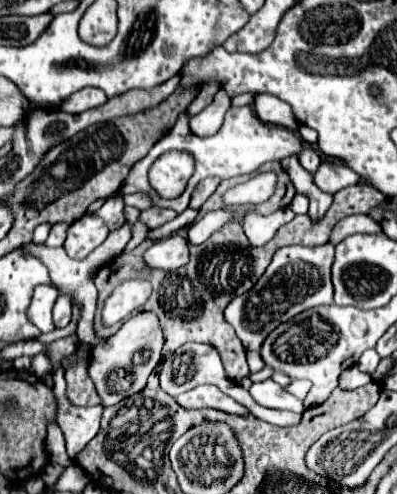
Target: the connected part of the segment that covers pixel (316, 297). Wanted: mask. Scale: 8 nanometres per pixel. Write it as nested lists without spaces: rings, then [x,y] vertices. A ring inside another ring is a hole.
[[[332,243],[320,247],[292,245],[278,249],[274,253],[272,263],[264,271],[264,275],[256,281],[256,285],[248,293],[234,297],[234,301],[230,301],[224,311],[224,315],[228,315],[226,321],[234,327],[244,349],[260,351],[260,343],[274,327],[278,327],[278,323],[284,323],[306,309],[332,305],[334,303],[332,281],[330,281],[332,261],[334,261]]]

